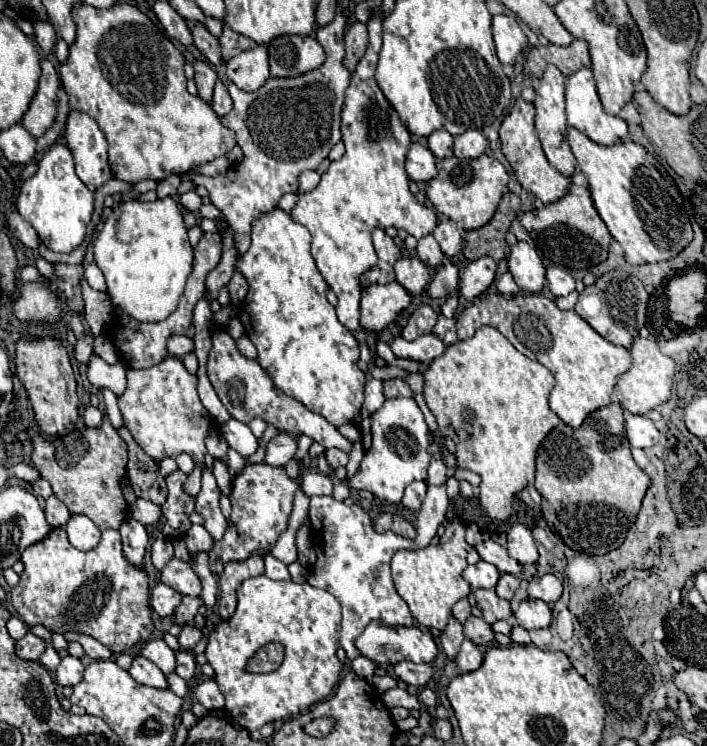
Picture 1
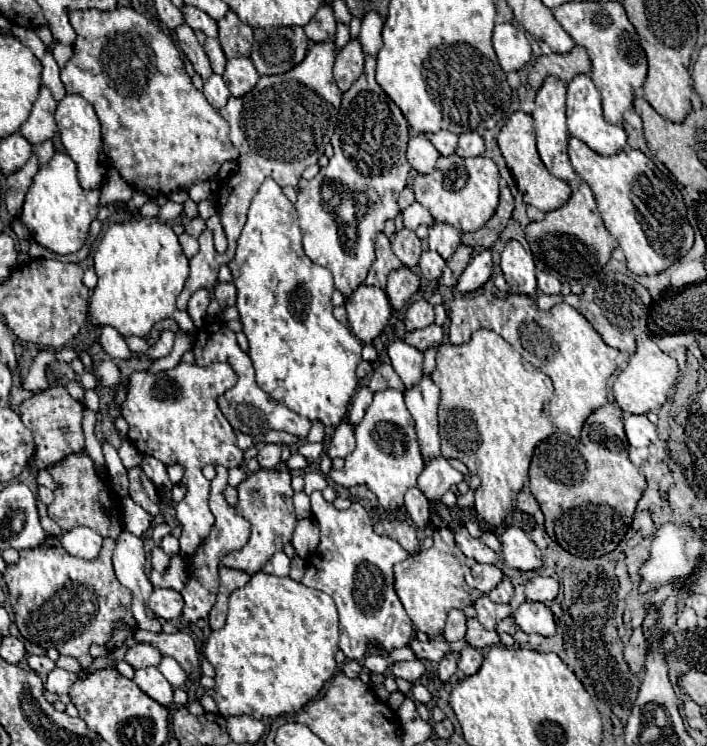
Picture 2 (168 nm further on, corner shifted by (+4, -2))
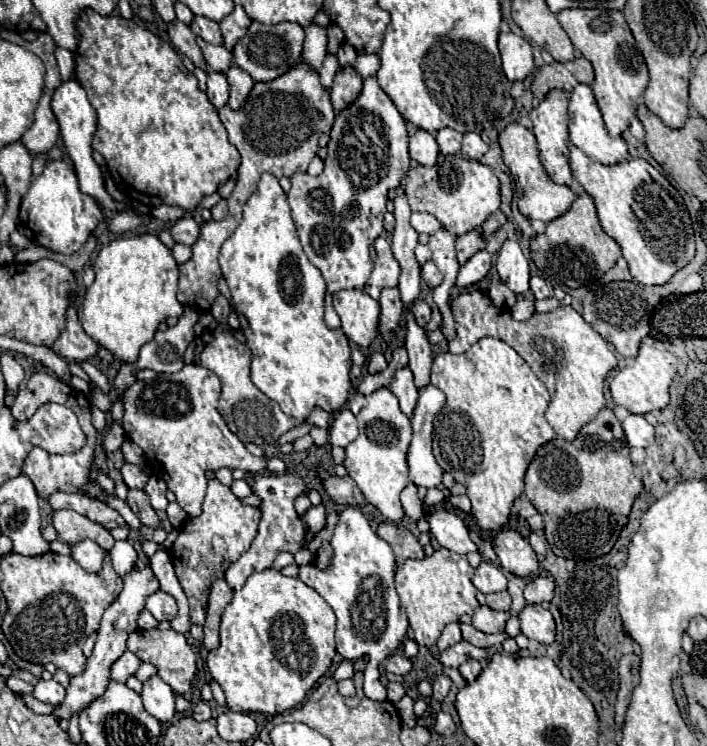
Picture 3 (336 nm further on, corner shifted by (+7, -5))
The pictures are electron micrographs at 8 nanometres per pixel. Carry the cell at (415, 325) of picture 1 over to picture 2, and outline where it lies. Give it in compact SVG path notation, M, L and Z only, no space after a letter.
M415 301L409 309L407 309L407 317L405 317L405 327L407 331L413 329L423 329L427 325L433 323L433 305L429 301Z

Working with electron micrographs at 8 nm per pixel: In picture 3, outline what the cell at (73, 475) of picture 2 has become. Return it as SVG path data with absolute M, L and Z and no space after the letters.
M56 510L52 514L52 524L54 524L58 536L62 538L62 542L68 542L68 544L74 544L82 538L90 538L104 550L110 550L112 544L116 542L104 526L100 526L98 522L92 522L90 518L78 514L74 510Z

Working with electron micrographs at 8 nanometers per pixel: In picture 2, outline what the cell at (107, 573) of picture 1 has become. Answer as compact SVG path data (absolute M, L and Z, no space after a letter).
M47 537L47 541L41 547L19 551L19 563L7 563L7 571L3 573L3 579L7 583L9 603L15 613L15 625L23 635L23 639L31 641L33 645L39 645L45 651L57 649L61 655L75 657L79 665L87 669L93 663L93 657L89 653L91 643L105 645L111 637L113 627L117 627L121 621L125 621L129 627L135 627L135 619L131 615L131 591L117 581L111 565L113 549L115 549L115 541L105 539L99 557L93 561L85 561L85 559L71 557L61 547L59 537Z

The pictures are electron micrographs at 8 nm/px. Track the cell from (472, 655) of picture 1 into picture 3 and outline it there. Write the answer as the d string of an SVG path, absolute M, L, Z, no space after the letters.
M466 660L460 666L460 674L464 676L466 682L474 682L480 672L482 672L482 662L478 662L478 660Z

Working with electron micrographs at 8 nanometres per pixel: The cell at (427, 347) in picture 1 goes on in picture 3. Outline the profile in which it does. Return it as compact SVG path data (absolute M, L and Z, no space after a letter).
M408 366L396 370L392 384L390 384L390 390L400 400L400 410L410 418L414 412L416 400L418 400L418 390L414 386L414 376L412 376L412 370Z

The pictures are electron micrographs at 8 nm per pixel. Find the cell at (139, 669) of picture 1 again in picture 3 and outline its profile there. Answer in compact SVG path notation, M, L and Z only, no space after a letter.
M152 676L144 682L142 700L144 708L160 722L170 722L176 714L174 692L168 684L164 684L164 680L160 680L160 676Z

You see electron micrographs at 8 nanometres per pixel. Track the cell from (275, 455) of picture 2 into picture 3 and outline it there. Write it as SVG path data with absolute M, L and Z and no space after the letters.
M188 364L176 374L158 374L150 382L136 380L124 394L126 436L134 440L134 444L146 450L152 474L162 478L168 484L168 490L176 494L176 500L186 512L188 520L192 520L192 516L200 516L200 508L206 494L206 470L218 470L222 466L228 466L228 468L242 468L246 472L256 474L256 472L264 472L268 462L264 456L252 456L244 448L244 444L230 432L216 410L218 398L220 398L220 378L214 372L208 372L208 368L200 364Z

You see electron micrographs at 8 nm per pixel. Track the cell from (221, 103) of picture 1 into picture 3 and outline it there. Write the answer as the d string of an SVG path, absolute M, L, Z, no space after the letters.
M210 72L208 74L208 88L206 88L206 94L208 94L208 100L216 106L216 108L222 108L226 102L228 102L228 82L226 82L226 76L220 74L220 72Z

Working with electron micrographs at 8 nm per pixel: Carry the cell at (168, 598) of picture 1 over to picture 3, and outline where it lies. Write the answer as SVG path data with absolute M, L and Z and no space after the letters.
M158 590L158 592L154 592L152 596L148 596L148 600L146 600L146 610L148 610L156 620L172 620L172 618L176 616L176 600L174 600L170 594Z

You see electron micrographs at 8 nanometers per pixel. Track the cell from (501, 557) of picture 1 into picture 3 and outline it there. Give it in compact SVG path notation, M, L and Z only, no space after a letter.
M436 510L430 514L428 522L434 538L446 550L452 550L458 554L478 552L478 546L470 540L468 528L464 526L462 518L458 518L452 510Z

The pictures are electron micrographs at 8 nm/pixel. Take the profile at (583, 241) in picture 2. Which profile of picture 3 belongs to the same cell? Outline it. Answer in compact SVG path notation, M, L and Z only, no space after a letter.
M582 194L574 200L566 214L548 222L546 232L530 240L530 254L538 270L542 270L548 278L568 288L582 288L600 280L606 270L614 266L616 258L620 256L620 246L602 230L594 200L588 194Z

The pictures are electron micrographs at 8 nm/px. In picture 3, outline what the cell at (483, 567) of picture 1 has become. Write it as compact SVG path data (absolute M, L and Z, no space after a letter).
M482 562L472 578L472 584L482 592L482 594L490 594L490 592L500 592L506 590L506 576L502 574L502 570L498 566L494 566L492 562Z

